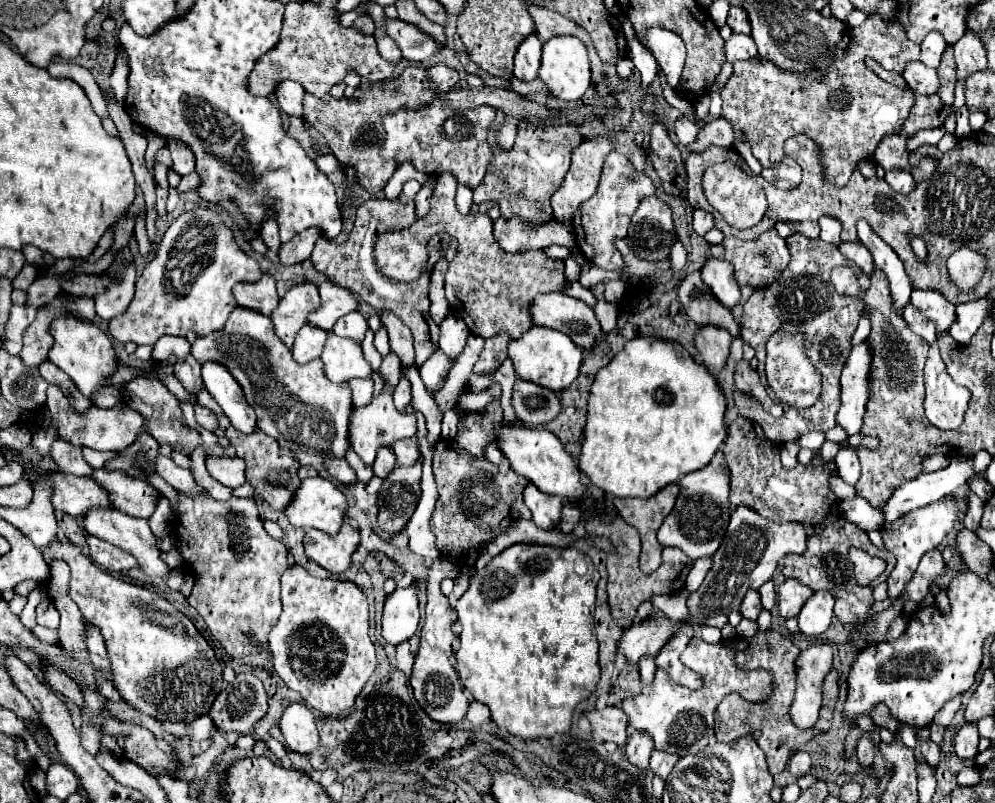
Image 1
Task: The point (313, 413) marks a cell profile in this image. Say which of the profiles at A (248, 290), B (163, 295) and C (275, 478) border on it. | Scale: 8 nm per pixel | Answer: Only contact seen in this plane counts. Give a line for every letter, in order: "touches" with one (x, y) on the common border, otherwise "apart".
A: touches (254, 310)
B: touches (220, 327)
C: touches (274, 439)

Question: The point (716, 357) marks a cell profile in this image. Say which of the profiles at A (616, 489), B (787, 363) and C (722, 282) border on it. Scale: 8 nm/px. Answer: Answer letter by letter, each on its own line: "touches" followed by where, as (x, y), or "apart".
A: touches (707, 367)
B: apart
C: apart

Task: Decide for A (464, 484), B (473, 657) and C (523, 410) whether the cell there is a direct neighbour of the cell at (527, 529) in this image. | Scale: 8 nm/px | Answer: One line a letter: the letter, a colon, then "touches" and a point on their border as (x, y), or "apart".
A: touches (504, 525)
B: touches (533, 543)
C: apart

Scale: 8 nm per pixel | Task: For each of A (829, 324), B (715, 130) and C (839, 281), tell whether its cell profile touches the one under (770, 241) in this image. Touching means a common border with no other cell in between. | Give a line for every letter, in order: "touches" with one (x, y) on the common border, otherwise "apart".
A: touches (781, 270)
B: apart
C: apart

